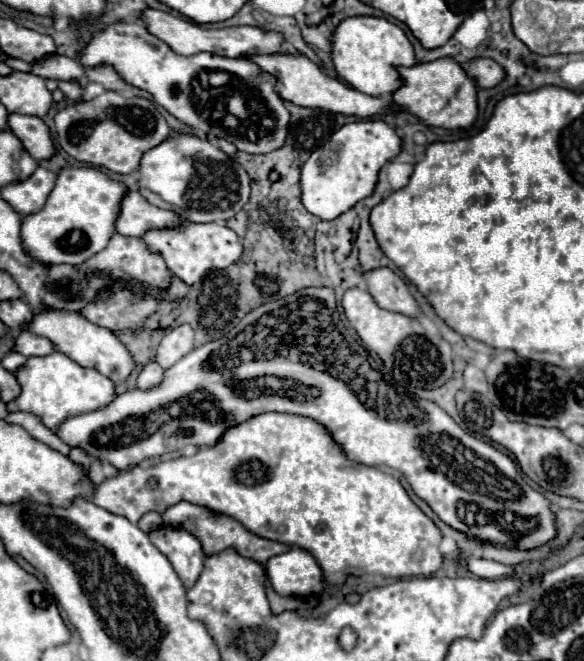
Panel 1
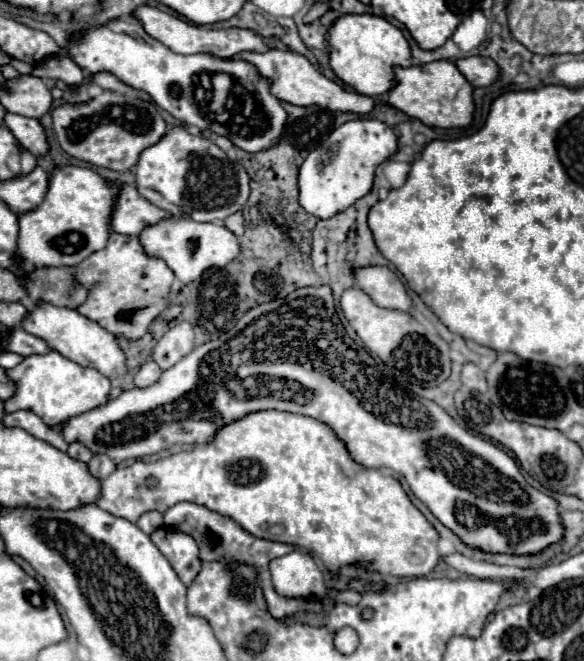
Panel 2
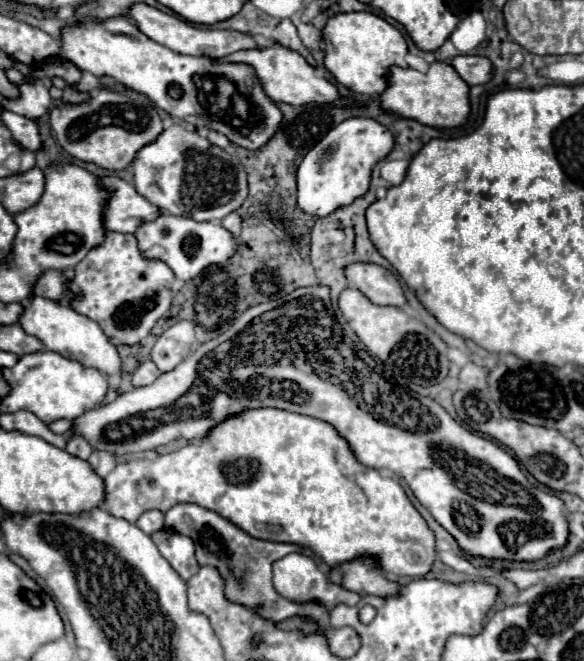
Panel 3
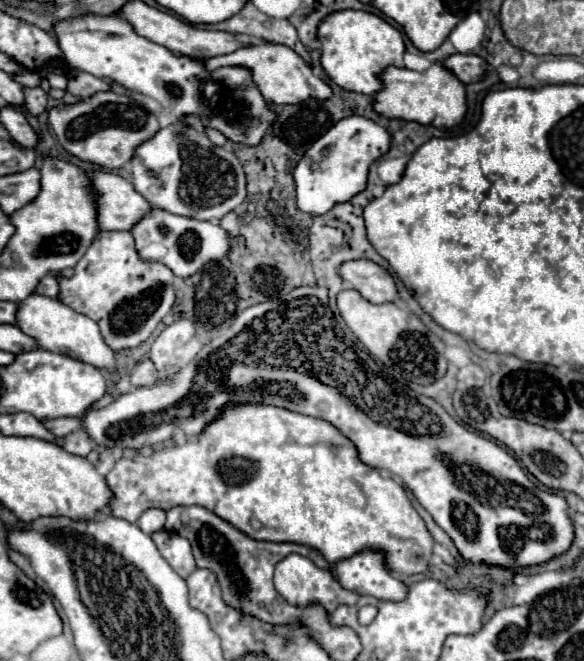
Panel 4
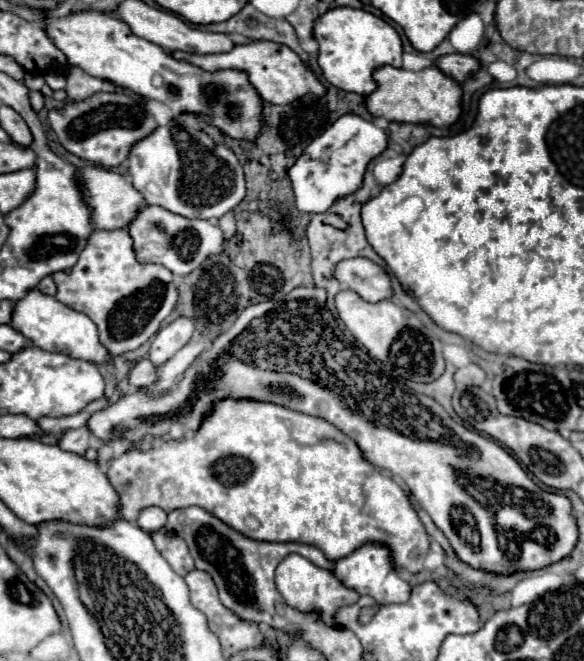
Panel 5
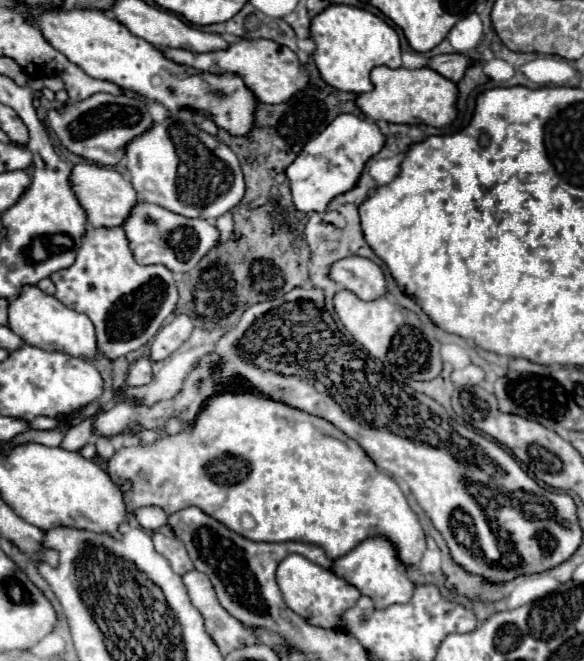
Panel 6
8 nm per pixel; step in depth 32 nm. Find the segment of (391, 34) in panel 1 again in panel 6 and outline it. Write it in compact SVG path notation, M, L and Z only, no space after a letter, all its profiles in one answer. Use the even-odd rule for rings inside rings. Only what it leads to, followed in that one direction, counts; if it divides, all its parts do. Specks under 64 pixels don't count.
M336 4L326 8L320 16L312 20L310 38L316 42L314 60L320 76L334 88L344 92L370 92L372 80L370 70L376 66L400 68L400 38L392 26L368 10Z

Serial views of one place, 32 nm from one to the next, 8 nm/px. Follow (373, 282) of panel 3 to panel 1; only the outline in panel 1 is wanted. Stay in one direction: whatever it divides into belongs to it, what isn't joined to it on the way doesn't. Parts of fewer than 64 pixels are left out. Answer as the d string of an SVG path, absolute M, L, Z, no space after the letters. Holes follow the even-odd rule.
M378 268L364 274L368 292L374 296L380 308L390 312L400 312L410 318L420 318L420 306L410 294L402 278L398 278L390 268Z

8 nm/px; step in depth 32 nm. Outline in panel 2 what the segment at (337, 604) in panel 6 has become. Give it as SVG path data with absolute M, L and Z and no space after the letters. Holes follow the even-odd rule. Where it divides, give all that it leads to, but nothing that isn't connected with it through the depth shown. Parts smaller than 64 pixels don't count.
M292 550L270 562L270 576L274 590L286 598L332 598L344 604L358 604L360 594L354 590L330 592L324 584L324 572L316 566L314 558L308 552Z

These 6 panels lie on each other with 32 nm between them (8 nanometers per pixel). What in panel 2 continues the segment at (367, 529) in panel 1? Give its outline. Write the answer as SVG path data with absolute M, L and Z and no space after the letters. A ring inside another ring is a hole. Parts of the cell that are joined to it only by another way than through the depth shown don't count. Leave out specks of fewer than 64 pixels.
M272 410L272 412L254 412L252 416L246 416L244 420L238 420L238 422L232 422L232 424L224 426L216 434L216 440L212 444L196 444L192 452L178 452L178 454L172 454L168 458L160 458L156 462L150 462L150 464L146 464L142 460L134 460L128 466L118 466L114 474L110 474L106 480L102 480L100 496L98 496L96 504L100 508L104 508L106 512L110 512L114 516L120 516L120 518L126 518L130 522L136 522L144 512L150 512L150 510L166 512L170 506L174 506L178 502L194 502L194 504L200 504L200 506L208 504L210 510L222 514L222 516L224 516L224 512L228 512L228 518L236 520L244 530L248 530L250 534L254 534L258 538L292 544L292 546L298 546L298 548L310 552L312 556L320 558L322 564L326 566L326 570L332 572L332 574L338 574L340 568L354 564L354 566L360 566L360 568L364 568L368 572L378 572L378 574L426 576L440 562L440 554L438 554L438 546L436 546L440 536L434 530L434 526L424 518L424 514L410 502L408 494L404 492L404 488L400 484L399 477L401 476L400 472L394 472L390 468L366 468L366 466L360 466L358 462L354 462L348 456L346 446L336 438L336 434L326 424L322 424L322 422L318 422L314 418L308 418L308 416Z

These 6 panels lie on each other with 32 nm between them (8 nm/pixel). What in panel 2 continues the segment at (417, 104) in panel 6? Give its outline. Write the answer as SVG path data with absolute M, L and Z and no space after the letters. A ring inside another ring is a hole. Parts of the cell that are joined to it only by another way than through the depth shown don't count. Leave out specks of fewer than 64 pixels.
M436 60L422 66L396 68L398 84L388 94L388 104L432 128L464 128L474 118L474 86L452 60Z

